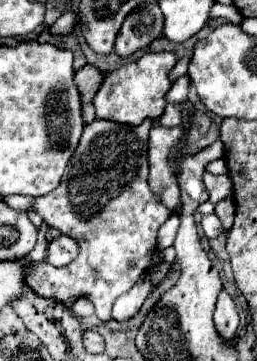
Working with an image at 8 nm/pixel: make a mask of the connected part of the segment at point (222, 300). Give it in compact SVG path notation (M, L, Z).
M226 290L220 292L218 296L218 302L216 302L216 312L214 312L214 326L218 330L218 334L230 342L240 326L240 316L238 316L238 310L236 310L236 304L234 300L226 294Z

